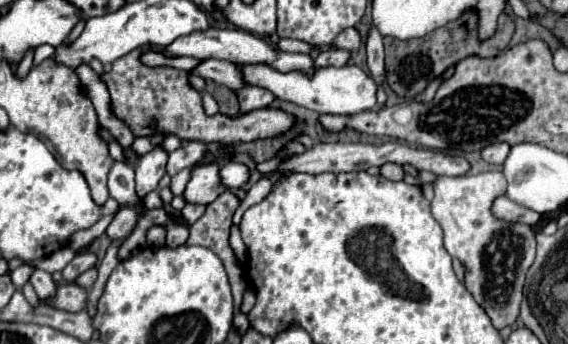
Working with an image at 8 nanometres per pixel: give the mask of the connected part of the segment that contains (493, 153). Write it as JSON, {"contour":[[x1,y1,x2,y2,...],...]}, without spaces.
{"contour":[[493,143,493,145,487,145,481,151,481,157,487,163,495,163,495,165,501,165,507,155,509,155,509,145,507,143]]}

